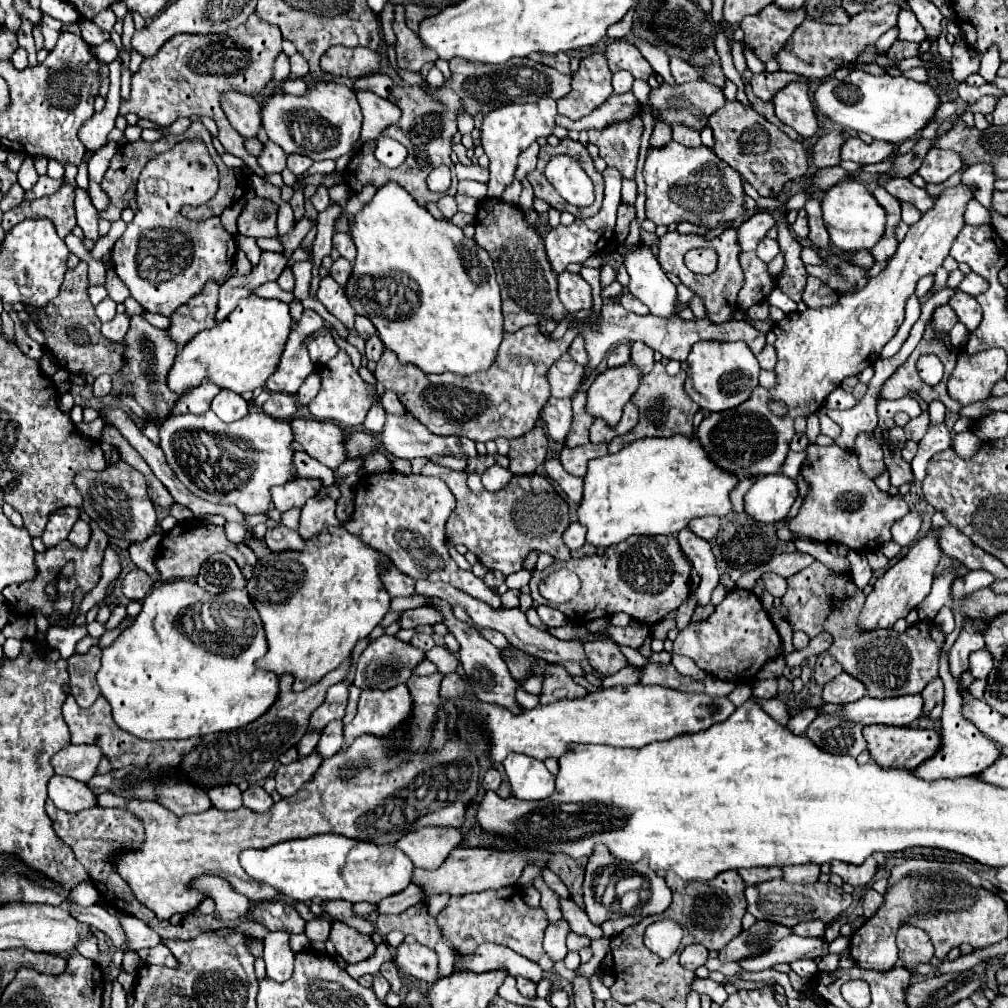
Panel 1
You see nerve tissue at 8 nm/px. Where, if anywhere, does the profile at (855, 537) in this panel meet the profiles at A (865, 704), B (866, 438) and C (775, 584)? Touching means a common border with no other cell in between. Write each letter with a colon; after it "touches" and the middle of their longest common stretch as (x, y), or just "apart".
A: apart
B: touches (860, 467)
C: apart

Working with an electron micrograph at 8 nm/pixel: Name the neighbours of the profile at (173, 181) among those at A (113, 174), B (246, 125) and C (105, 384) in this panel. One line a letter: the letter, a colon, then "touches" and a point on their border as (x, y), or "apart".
A: touches (145, 165)
B: apart
C: apart

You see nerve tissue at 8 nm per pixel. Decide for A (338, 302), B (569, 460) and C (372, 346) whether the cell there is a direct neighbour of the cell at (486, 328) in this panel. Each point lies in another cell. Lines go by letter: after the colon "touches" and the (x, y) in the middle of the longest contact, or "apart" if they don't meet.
A: touches (349, 301)
B: apart
C: touches (381, 341)

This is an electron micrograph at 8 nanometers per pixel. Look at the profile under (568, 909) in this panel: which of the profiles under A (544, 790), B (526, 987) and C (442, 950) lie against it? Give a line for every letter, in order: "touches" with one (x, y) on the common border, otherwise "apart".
A: apart
B: apart
C: apart

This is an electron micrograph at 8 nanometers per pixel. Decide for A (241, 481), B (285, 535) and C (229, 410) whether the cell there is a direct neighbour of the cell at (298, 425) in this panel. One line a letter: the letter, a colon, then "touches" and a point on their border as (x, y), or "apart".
A: touches (292, 429)
B: apart
C: apart

